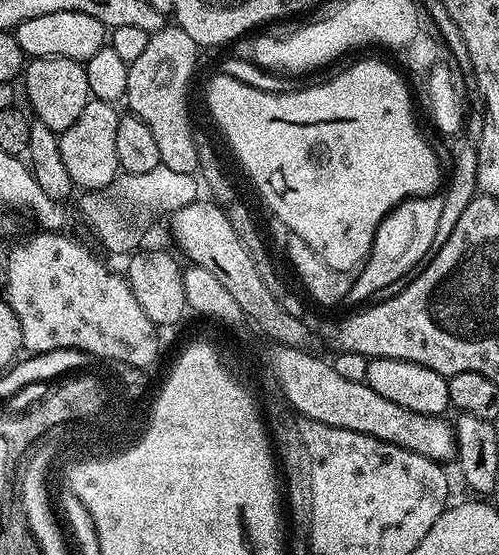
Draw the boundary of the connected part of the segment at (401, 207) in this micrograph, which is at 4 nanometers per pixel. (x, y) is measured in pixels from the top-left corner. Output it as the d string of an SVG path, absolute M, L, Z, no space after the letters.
M439 195L409 197L399 202L384 217L375 232L375 242L371 245L367 260L351 283L351 297L355 301L356 310L362 311L378 304L388 294L392 283L402 276L414 274L424 264L425 258L432 252L433 237L440 225L442 206L443 198Z

